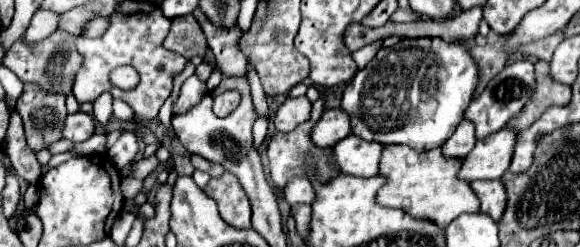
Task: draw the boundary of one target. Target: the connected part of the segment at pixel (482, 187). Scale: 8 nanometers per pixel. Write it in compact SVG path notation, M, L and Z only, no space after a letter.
M500 179L488 181L488 183L476 181L470 187L480 201L480 213L490 215L498 223L500 215L504 213L504 203L506 203L506 191L504 191L504 185L500 183Z

